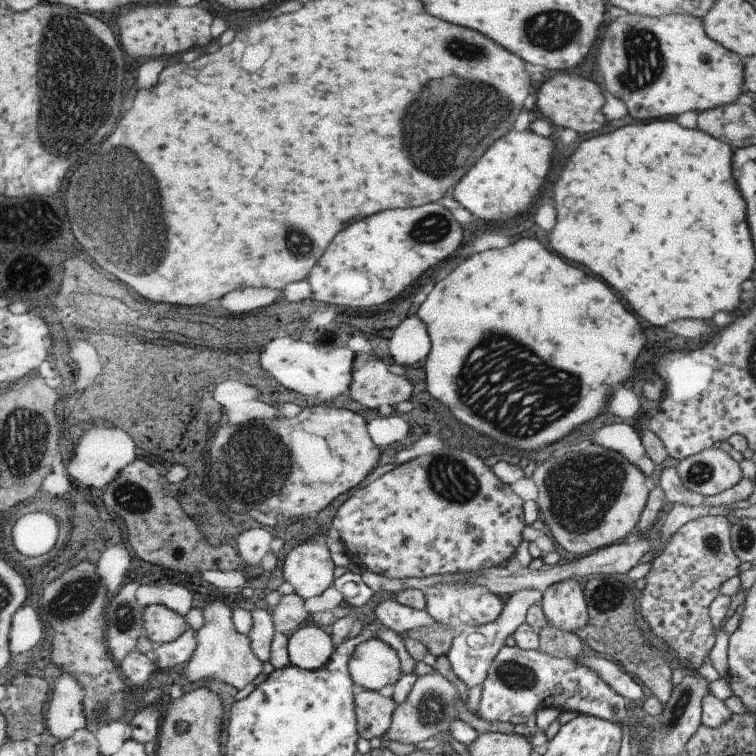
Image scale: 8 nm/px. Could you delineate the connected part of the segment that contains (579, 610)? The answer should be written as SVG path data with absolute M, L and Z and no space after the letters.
M574 579L550 586L541 603L551 626L574 634L583 630L588 613L583 595L581 586Z

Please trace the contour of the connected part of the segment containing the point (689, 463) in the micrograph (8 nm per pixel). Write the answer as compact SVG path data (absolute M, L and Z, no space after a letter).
M710 447L681 459L676 473L684 488L704 497L727 490L742 479L739 463Z

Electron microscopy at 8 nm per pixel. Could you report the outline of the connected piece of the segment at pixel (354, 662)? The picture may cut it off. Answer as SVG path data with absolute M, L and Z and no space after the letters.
M377 637L357 645L348 667L358 688L390 692L404 670L396 647Z

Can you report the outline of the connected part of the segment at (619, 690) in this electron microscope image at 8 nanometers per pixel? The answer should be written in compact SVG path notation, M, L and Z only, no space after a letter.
M576 656L575 658L575 663L594 672L615 694L622 696L628 703L644 698L641 693L643 690L617 663L599 656Z

